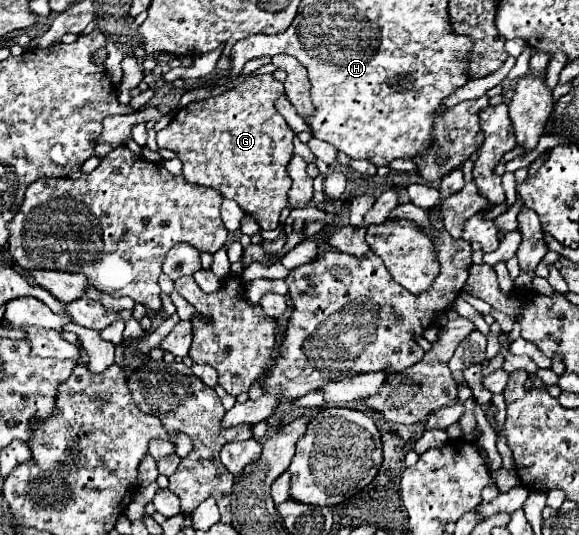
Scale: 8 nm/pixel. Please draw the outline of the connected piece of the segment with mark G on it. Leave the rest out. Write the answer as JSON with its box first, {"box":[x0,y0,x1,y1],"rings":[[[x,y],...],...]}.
{"box":[157,74,295,230],"rings":[[[271,74],[251,76],[251,80],[219,96],[191,102],[173,116],[167,128],[157,132],[159,148],[173,150],[183,162],[187,182],[209,186],[223,198],[235,200],[245,214],[255,218],[261,230],[277,228],[291,186],[287,166],[293,156],[295,134],[275,110],[275,100],[281,94],[283,84]]]}

